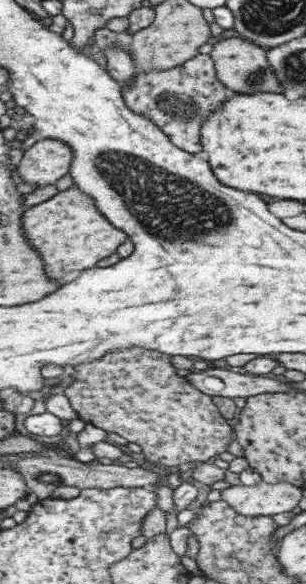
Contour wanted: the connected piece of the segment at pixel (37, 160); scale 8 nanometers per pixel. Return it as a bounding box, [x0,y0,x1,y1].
[16,138,73,188]

